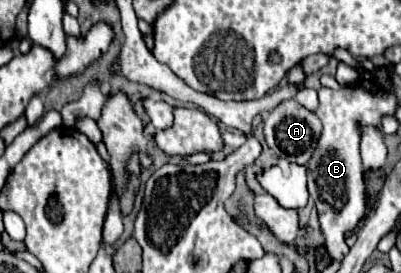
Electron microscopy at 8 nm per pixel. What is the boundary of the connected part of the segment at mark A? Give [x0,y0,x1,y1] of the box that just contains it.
[263,99,321,165]

